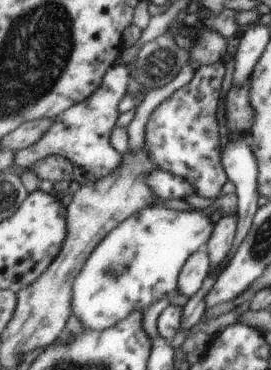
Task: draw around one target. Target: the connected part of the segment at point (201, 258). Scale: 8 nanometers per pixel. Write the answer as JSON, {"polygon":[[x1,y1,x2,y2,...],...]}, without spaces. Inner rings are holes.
{"polygon":[[205,247,197,250,184,264,179,274,181,301,191,298,203,284,210,272,210,258]]}

